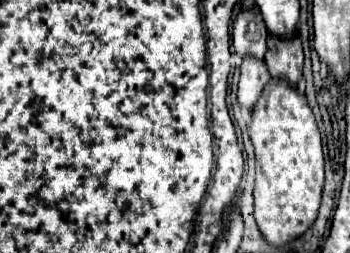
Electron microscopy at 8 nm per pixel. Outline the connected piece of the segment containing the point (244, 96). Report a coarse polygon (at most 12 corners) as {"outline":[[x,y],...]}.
{"outline":[[243,58],[237,98],[251,112],[271,80],[265,62]]}

